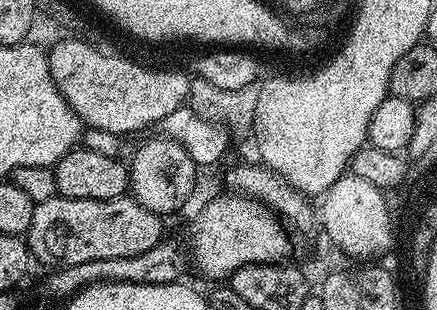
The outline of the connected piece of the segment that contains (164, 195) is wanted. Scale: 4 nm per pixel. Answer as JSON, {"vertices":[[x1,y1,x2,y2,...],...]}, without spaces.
{"vertices":[[156,136,149,138,133,154,133,162,128,163,129,168,129,190,131,196,143,208,151,212,168,216,173,214,189,197,193,194,193,189,197,186,197,174,199,167,195,160,173,138]]}

